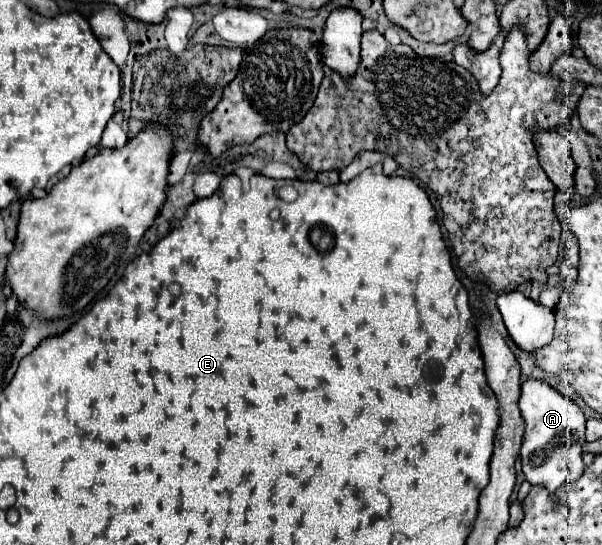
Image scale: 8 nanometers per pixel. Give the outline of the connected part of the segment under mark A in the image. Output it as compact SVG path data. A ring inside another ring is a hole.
M526 379L522 383L520 411L526 421L524 443L520 449L522 471L530 485L544 485L548 491L556 491L564 483L580 479L584 473L582 449L584 449L584 425L586 417L582 409L568 401L556 387L542 379Z

